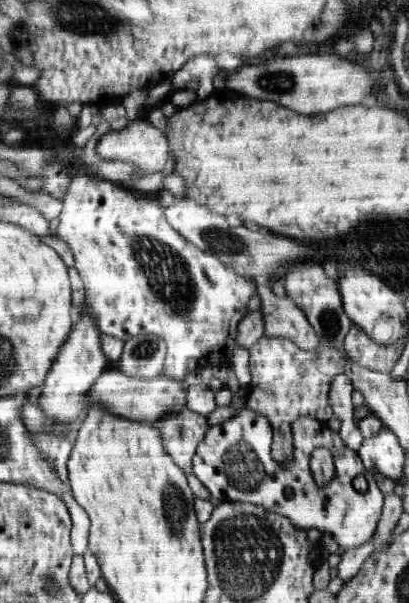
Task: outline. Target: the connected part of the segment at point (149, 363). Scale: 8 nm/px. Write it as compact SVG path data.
M149 333L125 341L117 368L129 377L153 378L164 373L167 345L163 337Z

